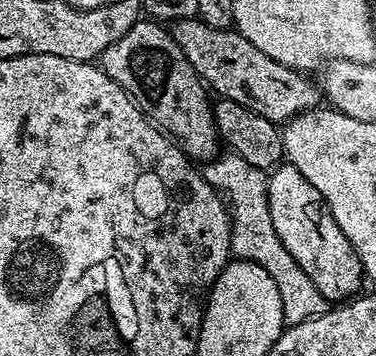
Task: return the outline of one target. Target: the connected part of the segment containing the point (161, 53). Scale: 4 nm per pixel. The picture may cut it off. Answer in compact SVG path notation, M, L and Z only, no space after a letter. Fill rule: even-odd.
M146 18L139 19L138 24L132 26L132 30L124 34L124 38L120 38L120 42L112 42L112 46L102 52L100 67L103 72L108 73L112 82L116 82L130 95L131 100L182 149L185 156L190 157L191 161L205 162L219 155L220 137L214 124L214 110L208 89L199 80L188 58L184 58L182 47L161 23L151 22Z

